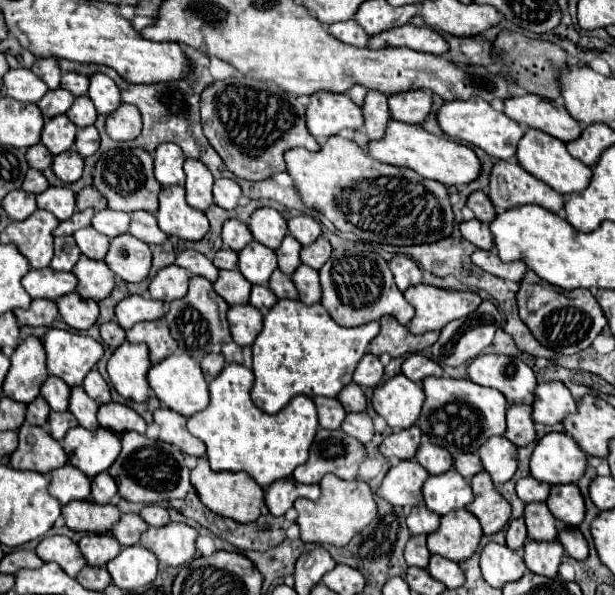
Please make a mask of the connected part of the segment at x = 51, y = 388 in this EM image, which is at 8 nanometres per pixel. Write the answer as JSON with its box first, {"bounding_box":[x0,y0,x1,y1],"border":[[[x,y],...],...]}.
{"bounding_box":[40,375,70,411],"border":[[[52,375],[40,387],[40,397],[46,399],[46,403],[50,405],[52,411],[66,411],[68,409],[68,395],[70,395],[68,385],[62,379],[52,377]]]}

